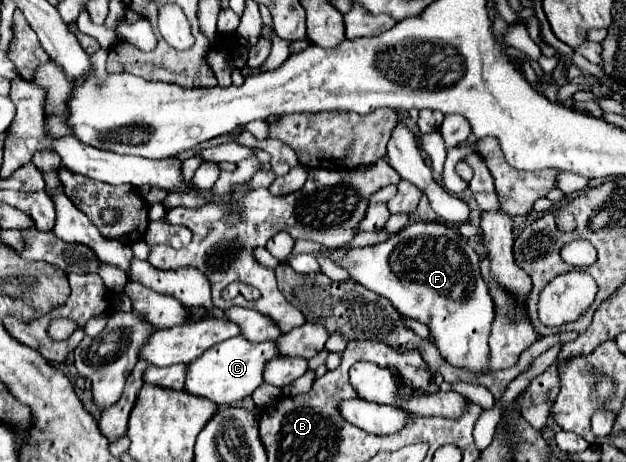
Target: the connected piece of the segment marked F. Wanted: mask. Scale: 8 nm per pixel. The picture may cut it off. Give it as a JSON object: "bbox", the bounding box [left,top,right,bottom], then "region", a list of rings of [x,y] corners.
{"bbox":[327,221,495,375],"region":[[[435,221],[411,223],[383,243],[361,247],[361,249],[335,251],[327,255],[339,265],[343,265],[345,269],[349,269],[349,275],[357,279],[363,287],[375,291],[377,295],[387,297],[403,317],[411,317],[425,323],[431,329],[433,343],[437,345],[441,357],[447,363],[459,369],[473,371],[477,375],[489,373],[487,341],[491,335],[491,323],[495,321],[495,305],[491,303],[489,287],[479,271],[479,255],[475,253],[475,249],[469,249],[467,241],[455,229]]]}

